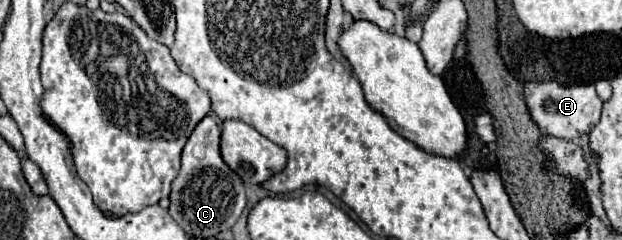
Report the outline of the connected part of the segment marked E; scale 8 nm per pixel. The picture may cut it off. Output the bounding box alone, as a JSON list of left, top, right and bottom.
[523,81,601,139]

